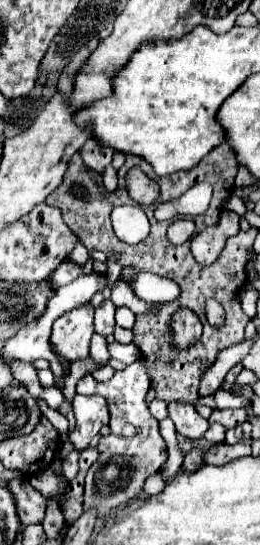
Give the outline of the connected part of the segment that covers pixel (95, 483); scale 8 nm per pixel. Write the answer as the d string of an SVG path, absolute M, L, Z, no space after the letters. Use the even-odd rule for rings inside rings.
M137 359L135 363L127 365L125 371L119 371L113 375L113 379L101 383L95 381L91 375L85 375L77 383L79 395L93 395L99 393L109 401L111 411L111 433L107 437L101 437L97 449L99 459L93 463L93 467L87 473L87 485L85 485L85 509L95 507L99 511L99 517L109 513L113 507L119 507L121 503L127 503L129 499L137 497L143 489L143 483L149 475L161 471L161 467L167 461L167 443L163 441L159 433L157 419L149 413L145 397L149 391L149 377L147 369L143 365L143 359ZM119 469L127 471L127 475L119 475Z

